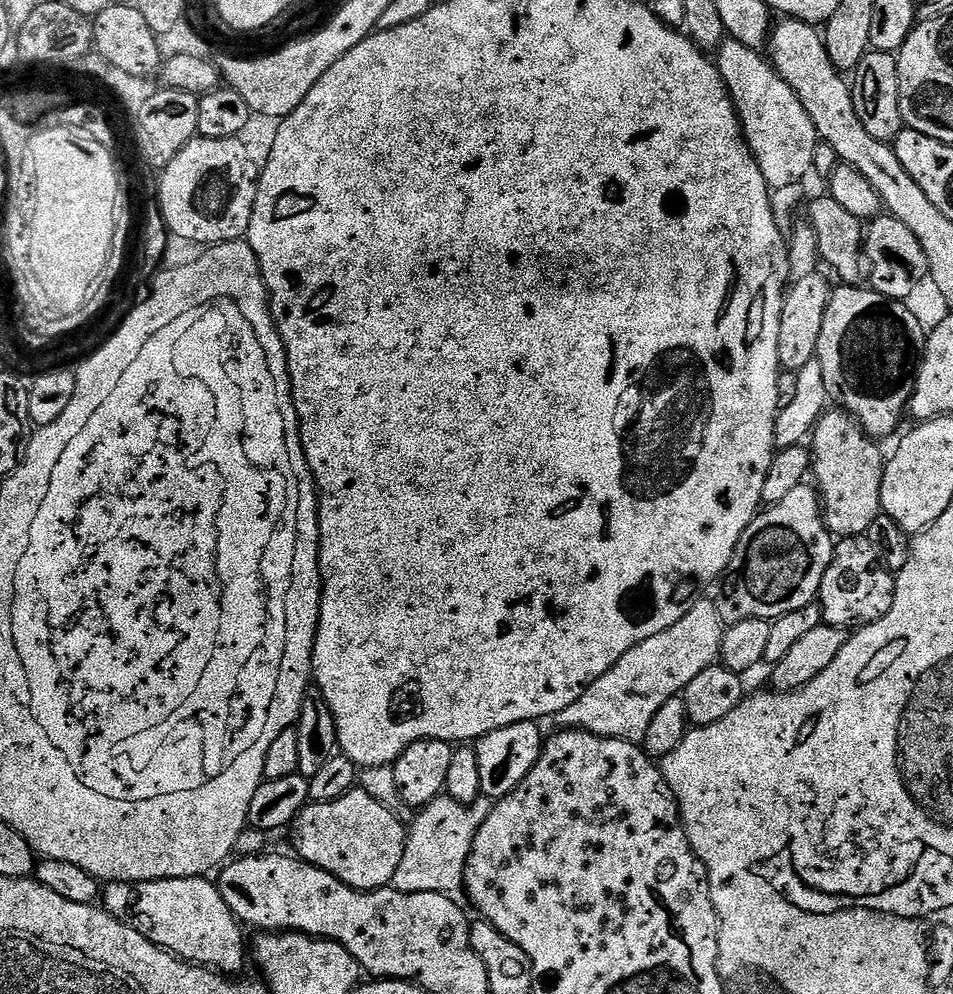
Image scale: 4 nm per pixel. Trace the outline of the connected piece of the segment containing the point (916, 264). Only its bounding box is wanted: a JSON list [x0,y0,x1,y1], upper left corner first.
[862,214,928,301]

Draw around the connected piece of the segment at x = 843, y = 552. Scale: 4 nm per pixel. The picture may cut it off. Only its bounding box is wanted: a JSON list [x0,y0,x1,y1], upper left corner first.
[818,535,896,630]

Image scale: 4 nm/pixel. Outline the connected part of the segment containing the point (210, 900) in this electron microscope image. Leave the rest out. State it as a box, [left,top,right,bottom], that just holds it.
[102,878,244,974]

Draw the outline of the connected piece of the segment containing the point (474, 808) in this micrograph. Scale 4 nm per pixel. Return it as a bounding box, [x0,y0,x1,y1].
[391,794,493,894]

